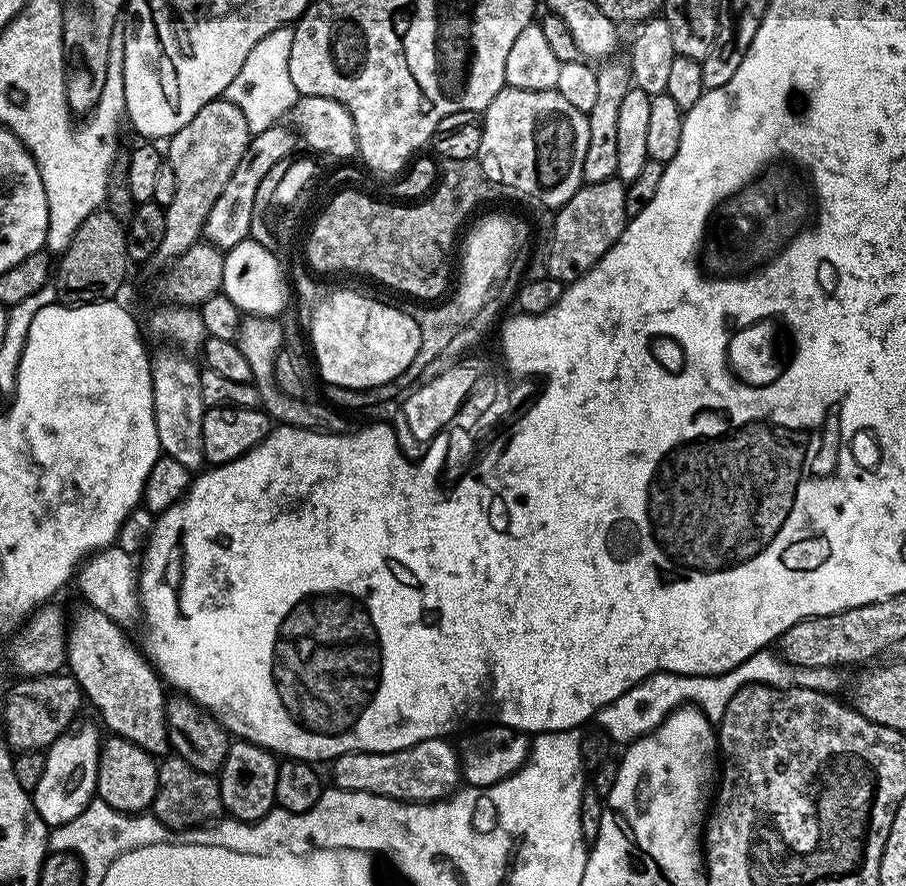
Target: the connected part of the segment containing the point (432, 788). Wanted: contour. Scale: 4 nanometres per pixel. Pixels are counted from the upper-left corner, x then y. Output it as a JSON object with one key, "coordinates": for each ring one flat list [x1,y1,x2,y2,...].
{"coordinates":[[447,739,418,742,397,752,347,752,331,761,331,783,347,792,369,792,391,800,430,804,443,800,462,784,460,757]]}

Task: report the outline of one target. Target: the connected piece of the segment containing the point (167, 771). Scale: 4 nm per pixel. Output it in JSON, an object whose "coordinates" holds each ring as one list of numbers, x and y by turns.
{"coordinates":[[175,754,165,755,160,760,156,773,158,786,150,812,167,828,179,830,208,826,224,812,224,803,220,797,220,782,213,773,196,770,194,766,190,766,190,762]]}

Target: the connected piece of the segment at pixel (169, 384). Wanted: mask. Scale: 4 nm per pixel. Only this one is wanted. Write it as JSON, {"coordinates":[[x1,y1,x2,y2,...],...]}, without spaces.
{"coordinates":[[171,351,151,357,154,426,158,430,160,451,190,470,200,470,206,464,202,450,202,418,206,405,202,402,200,368,183,351]]}

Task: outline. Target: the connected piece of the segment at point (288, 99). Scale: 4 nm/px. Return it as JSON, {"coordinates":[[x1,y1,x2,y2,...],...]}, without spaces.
{"coordinates":[[288,26,266,34,266,38,246,54,242,70,238,70,238,74,234,74,234,82,230,82,226,99,246,114,246,122,254,134,281,123,296,104,298,93,290,78,290,46,293,42,294,34]]}

